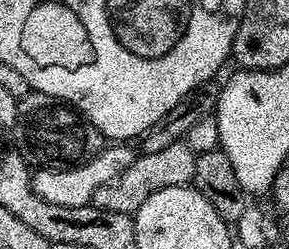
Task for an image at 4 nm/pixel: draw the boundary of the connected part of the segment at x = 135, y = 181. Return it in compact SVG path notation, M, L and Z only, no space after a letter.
M184 140L170 143L170 147L164 148L163 151L141 152L133 156L130 167L126 167L122 175L114 175L110 183L105 183L102 187L98 187L98 191L94 191L91 205L102 211L118 211L135 215L138 207L142 207L142 203L146 203L146 199L150 199L154 191L162 191L162 187L192 185L197 156L194 151L190 151L190 147Z

